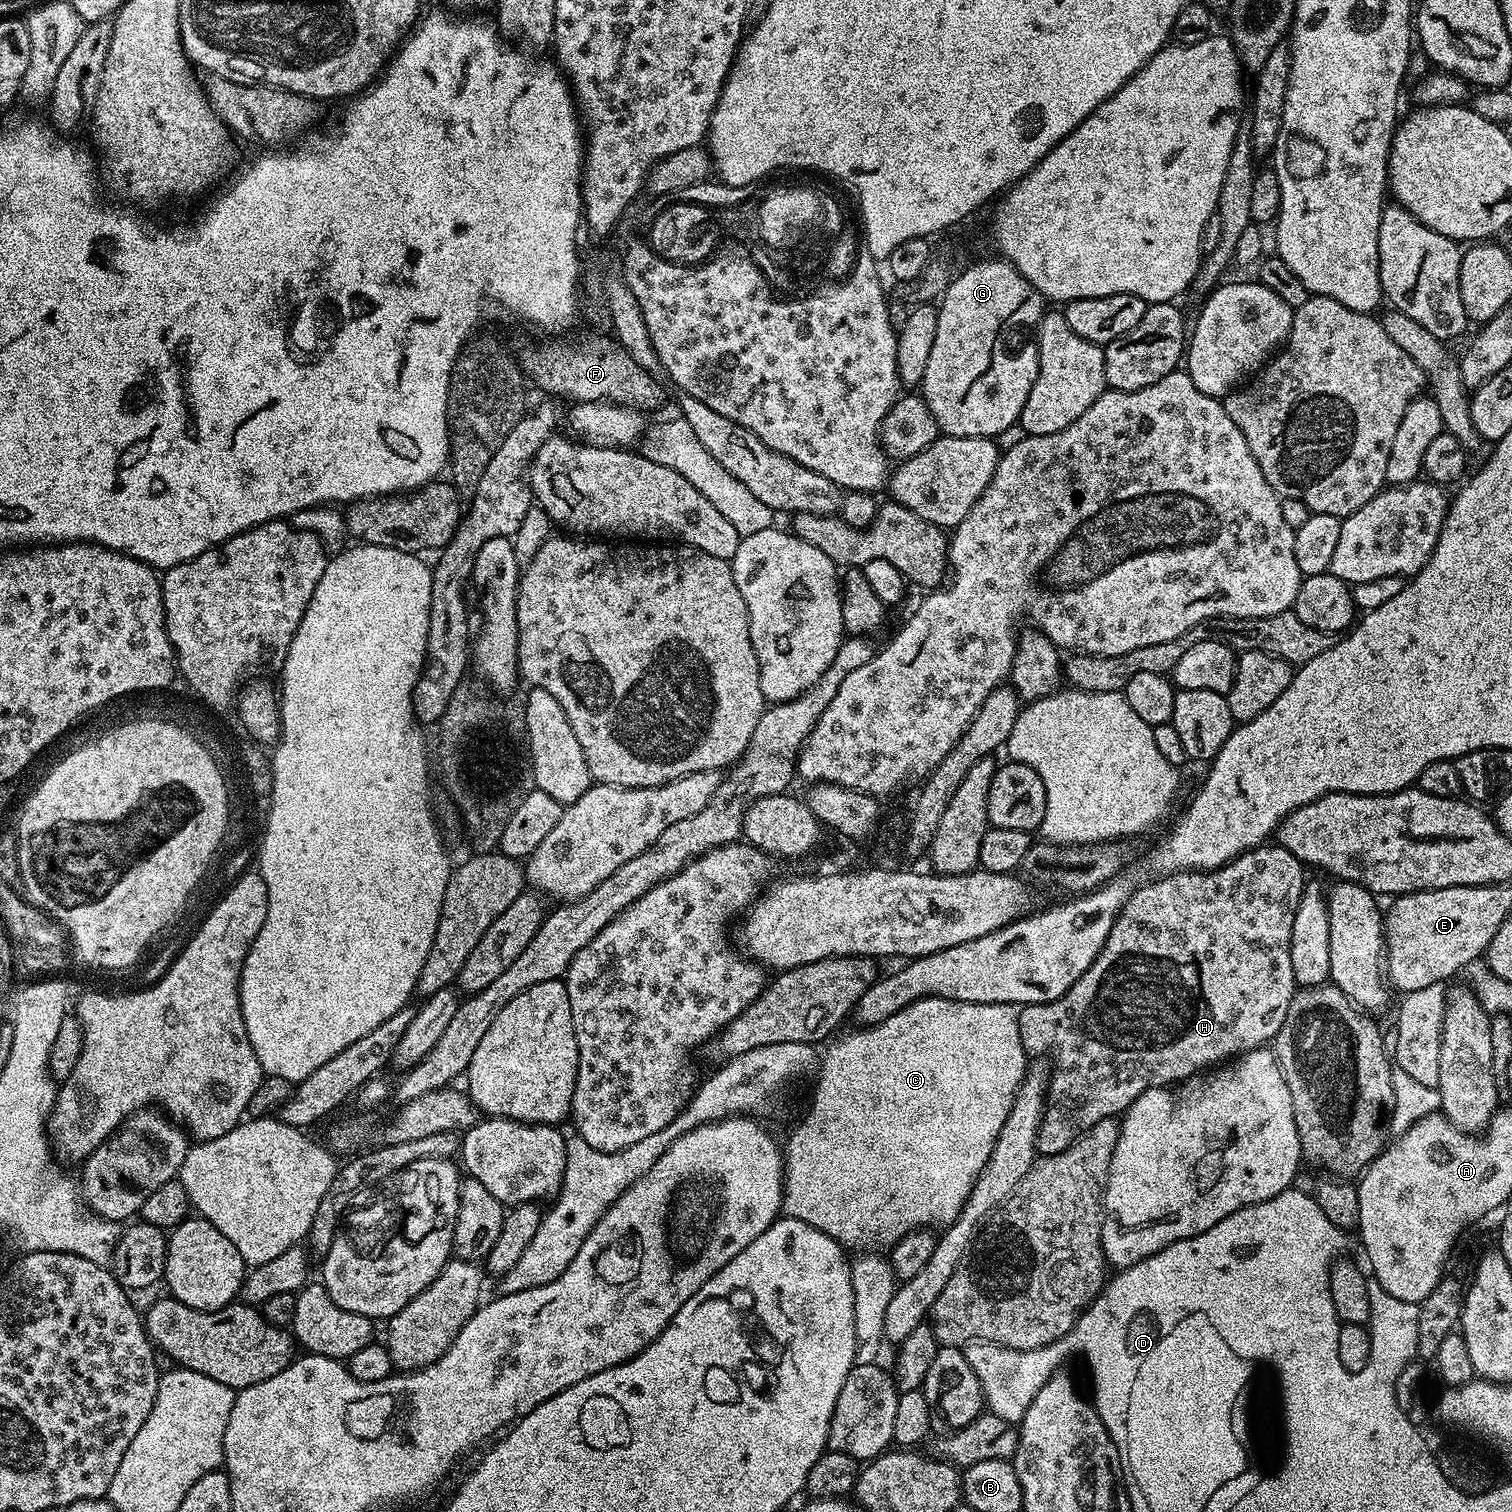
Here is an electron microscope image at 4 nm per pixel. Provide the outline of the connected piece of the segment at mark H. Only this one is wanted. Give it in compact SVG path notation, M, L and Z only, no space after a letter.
M1275 842L1252 848L1211 872L1175 872L1172 876L1153 879L1153 884L1137 887L1123 910L1116 916L1114 926L1090 970L1070 986L1062 998L1045 1004L1025 1004L1018 1012L1018 1032L1022 1034L1022 1046L1032 1058L1047 1058L1050 1064L1048 1094L1044 1106L1044 1117L1038 1130L1036 1151L1040 1156L1053 1156L1066 1150L1084 1133L1093 1131L1104 1121L1119 1117L1147 1088L1175 1086L1181 1080L1189 1080L1213 1066L1223 1065L1233 1058L1263 1048L1275 1041L1282 1022L1286 1022L1286 1010L1298 991L1294 978L1294 966L1290 966L1290 930L1294 930L1294 914L1302 898L1306 883L1305 865L1301 864L1290 850Z

